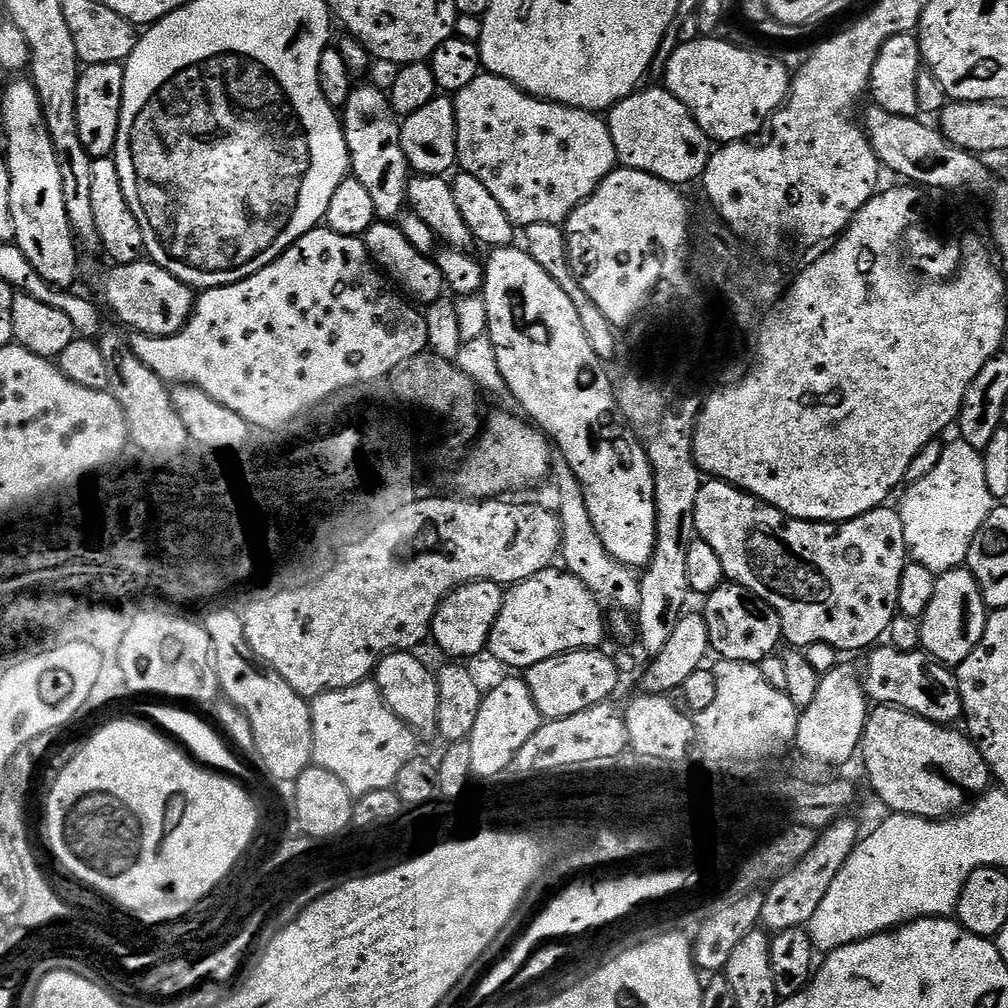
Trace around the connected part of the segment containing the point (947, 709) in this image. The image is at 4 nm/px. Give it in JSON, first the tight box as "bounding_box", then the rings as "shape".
{"bounding_box":[862,646,961,726],"shape":[[[891,646],[873,647],[867,656],[864,672],[862,668],[862,683],[873,705],[901,708],[903,712],[912,712],[945,726],[961,719],[956,677],[949,665],[939,664],[923,650],[904,651]]]}

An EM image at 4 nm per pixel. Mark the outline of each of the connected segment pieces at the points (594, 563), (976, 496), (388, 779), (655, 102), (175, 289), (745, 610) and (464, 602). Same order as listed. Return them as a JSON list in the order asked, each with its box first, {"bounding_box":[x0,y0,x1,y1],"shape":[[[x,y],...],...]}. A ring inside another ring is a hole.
[{"bounding_box":[533,445,641,612],"shape":[[[551,445],[548,452],[549,473],[541,484],[537,487],[537,494],[533,496],[533,503],[548,509],[553,506],[560,518],[561,526],[561,561],[564,560],[563,567],[578,577],[583,584],[597,596],[597,599],[610,602],[621,611],[636,612],[640,609],[641,590],[639,575],[625,564],[618,563],[609,554],[601,539],[598,538],[594,530],[593,523],[590,522],[589,511],[586,510],[584,492],[576,475],[566,462],[566,456],[560,447]]]},{"bounding_box":[898,439,994,574],"shape":[[[962,439],[953,440],[952,445],[949,443],[945,447],[938,466],[934,466],[934,470],[930,470],[930,474],[921,480],[911,481],[903,489],[904,497],[898,503],[907,559],[937,574],[947,572],[949,568],[961,567],[965,563],[974,534],[978,534],[982,522],[986,522],[994,507],[994,497],[984,481],[981,453]]]},{"bounding_box":[311,682,417,798],"shape":[[[365,682],[349,688],[324,692],[311,701],[312,764],[330,770],[342,786],[359,798],[374,790],[392,788],[398,770],[416,755],[417,733],[384,704],[375,683]]]},{"bounding_box":[607,88,714,186],"shape":[[[646,88],[618,101],[607,113],[617,161],[623,167],[654,174],[667,184],[685,186],[691,180],[699,181],[714,151],[708,135],[700,129],[690,110],[686,110],[667,88]]]},{"bounding_box":[104,260,195,337],"shape":[[[151,260],[115,265],[104,282],[104,294],[115,314],[132,330],[154,337],[170,337],[184,328],[195,308],[193,289]]]},{"bounding_box":[703,582,782,665],"shape":[[[725,582],[708,595],[703,604],[708,643],[719,659],[763,665],[764,659],[782,644],[780,619],[776,611],[742,586]]]},{"bounding_box":[431,580,505,658],"shape":[[[474,580],[463,584],[445,596],[438,610],[432,616],[431,639],[448,655],[448,658],[476,656],[488,647],[490,630],[498,618],[498,610],[504,601],[505,589],[492,580]]]}]

